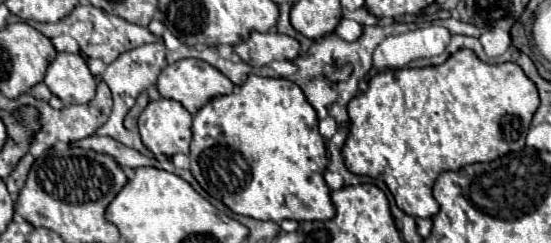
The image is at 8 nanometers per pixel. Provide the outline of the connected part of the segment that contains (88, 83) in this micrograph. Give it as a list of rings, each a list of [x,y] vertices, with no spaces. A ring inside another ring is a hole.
[[[58,53],[46,71],[44,83],[52,95],[60,97],[66,105],[88,103],[94,99],[96,81],[82,55]]]

